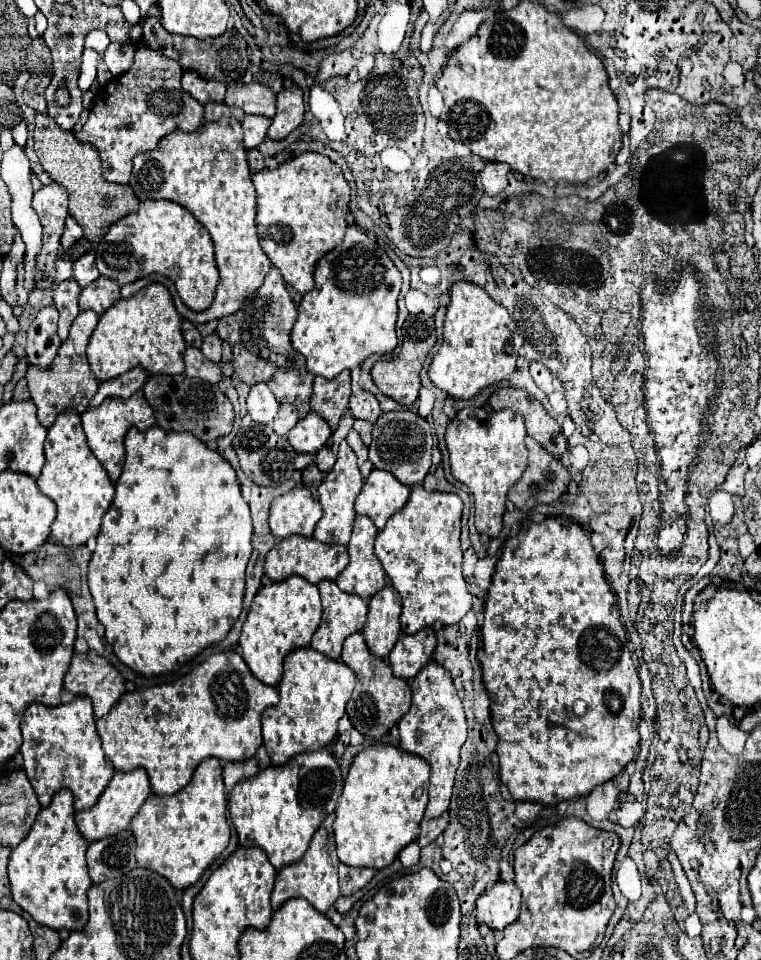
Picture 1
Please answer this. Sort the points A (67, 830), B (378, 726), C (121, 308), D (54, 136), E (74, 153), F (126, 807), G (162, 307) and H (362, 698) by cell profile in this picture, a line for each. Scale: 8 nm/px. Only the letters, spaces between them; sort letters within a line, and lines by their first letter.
A
B H
C G
D E
F

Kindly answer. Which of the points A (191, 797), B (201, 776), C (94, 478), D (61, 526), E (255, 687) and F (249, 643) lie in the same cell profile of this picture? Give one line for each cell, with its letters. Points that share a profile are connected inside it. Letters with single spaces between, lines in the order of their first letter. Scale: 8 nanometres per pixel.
A B
C D
E
F

